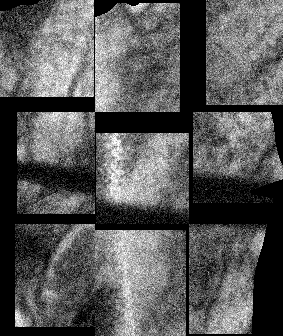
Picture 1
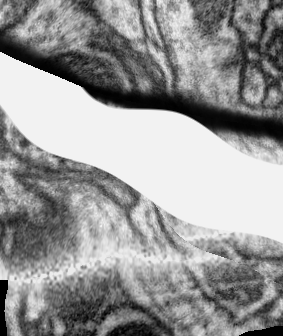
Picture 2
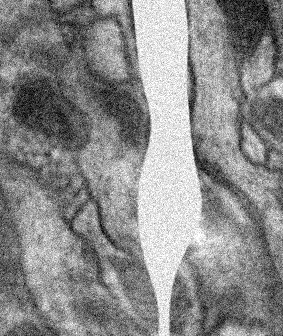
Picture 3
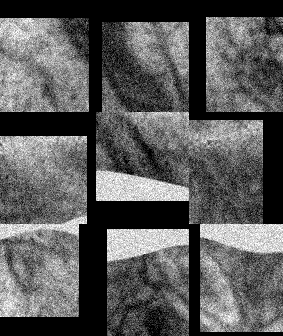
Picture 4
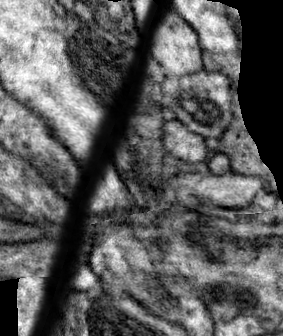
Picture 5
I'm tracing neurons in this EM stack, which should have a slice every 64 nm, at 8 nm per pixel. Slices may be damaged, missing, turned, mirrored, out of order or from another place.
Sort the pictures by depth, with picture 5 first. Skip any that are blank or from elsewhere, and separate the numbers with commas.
5, 4, 1, 3, 2

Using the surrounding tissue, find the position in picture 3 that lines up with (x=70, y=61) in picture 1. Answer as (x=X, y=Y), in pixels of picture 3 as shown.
(x=199, y=50)

